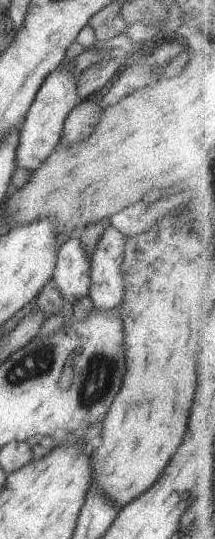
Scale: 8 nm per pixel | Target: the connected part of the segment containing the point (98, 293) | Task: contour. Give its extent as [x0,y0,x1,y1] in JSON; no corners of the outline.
[88,224,124,313]

